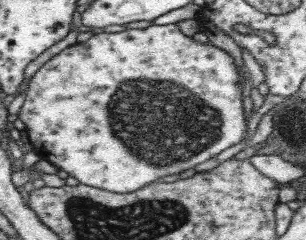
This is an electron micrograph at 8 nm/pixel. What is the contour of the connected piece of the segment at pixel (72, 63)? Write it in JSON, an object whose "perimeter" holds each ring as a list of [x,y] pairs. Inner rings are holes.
{"perimeter":[[[177,24],[153,25],[143,30],[142,28],[127,29],[124,32],[114,32],[114,34],[102,32],[102,34],[96,34],[82,44],[76,43],[69,46],[47,60],[35,72],[25,93],[26,101],[17,115],[24,122],[25,130],[38,156],[51,162],[64,172],[68,172],[70,176],[74,176],[78,182],[86,186],[120,194],[134,192],[160,177],[179,174],[184,170],[194,168],[196,164],[202,164],[202,162],[210,160],[213,156],[224,152],[226,148],[240,144],[248,134],[248,124],[246,123],[247,118],[243,104],[245,91],[241,85],[241,76],[235,58],[229,52],[211,43],[202,44],[202,42],[196,42],[196,40],[188,38],[188,36],[182,34]]]}

